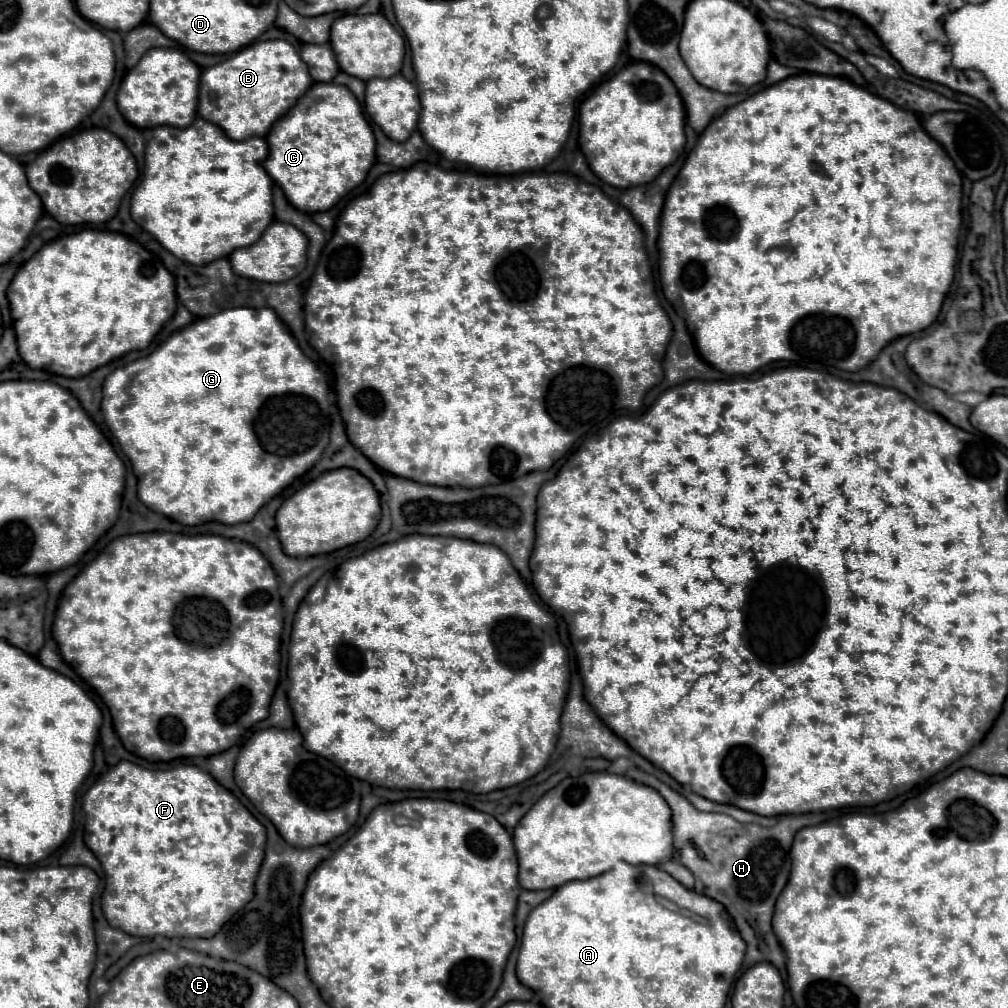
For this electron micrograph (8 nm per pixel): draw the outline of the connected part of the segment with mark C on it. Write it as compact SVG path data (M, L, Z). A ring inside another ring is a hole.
M314 83L308 93L280 121L274 123L266 141L270 147L270 155L264 163L268 175L284 189L286 199L304 213L332 209L348 191L366 179L366 173L376 161L374 133L362 113L360 103L346 85L336 83Z

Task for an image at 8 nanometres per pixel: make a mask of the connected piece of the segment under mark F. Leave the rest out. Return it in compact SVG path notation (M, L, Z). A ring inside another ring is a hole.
M120 761L88 789L82 807L88 815L84 841L106 873L102 911L112 927L138 937L214 937L254 897L254 881L264 859L266 829L208 771L196 765L152 771Z

